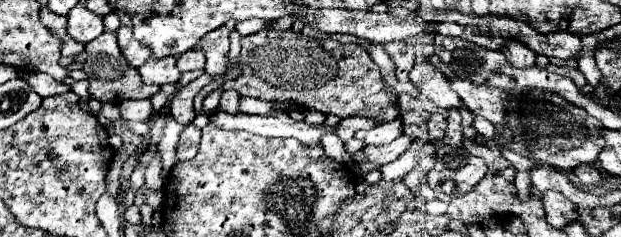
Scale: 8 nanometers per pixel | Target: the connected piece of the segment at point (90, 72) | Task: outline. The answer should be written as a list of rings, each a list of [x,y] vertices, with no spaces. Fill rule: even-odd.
[[[102,33],[86,45],[86,61],[82,65],[82,71],[90,83],[90,95],[102,103],[118,105],[118,101],[126,99],[150,99],[160,89],[158,85],[144,85],[140,73],[134,67],[126,65],[126,59],[122,57],[122,51],[116,43],[116,33]]]

